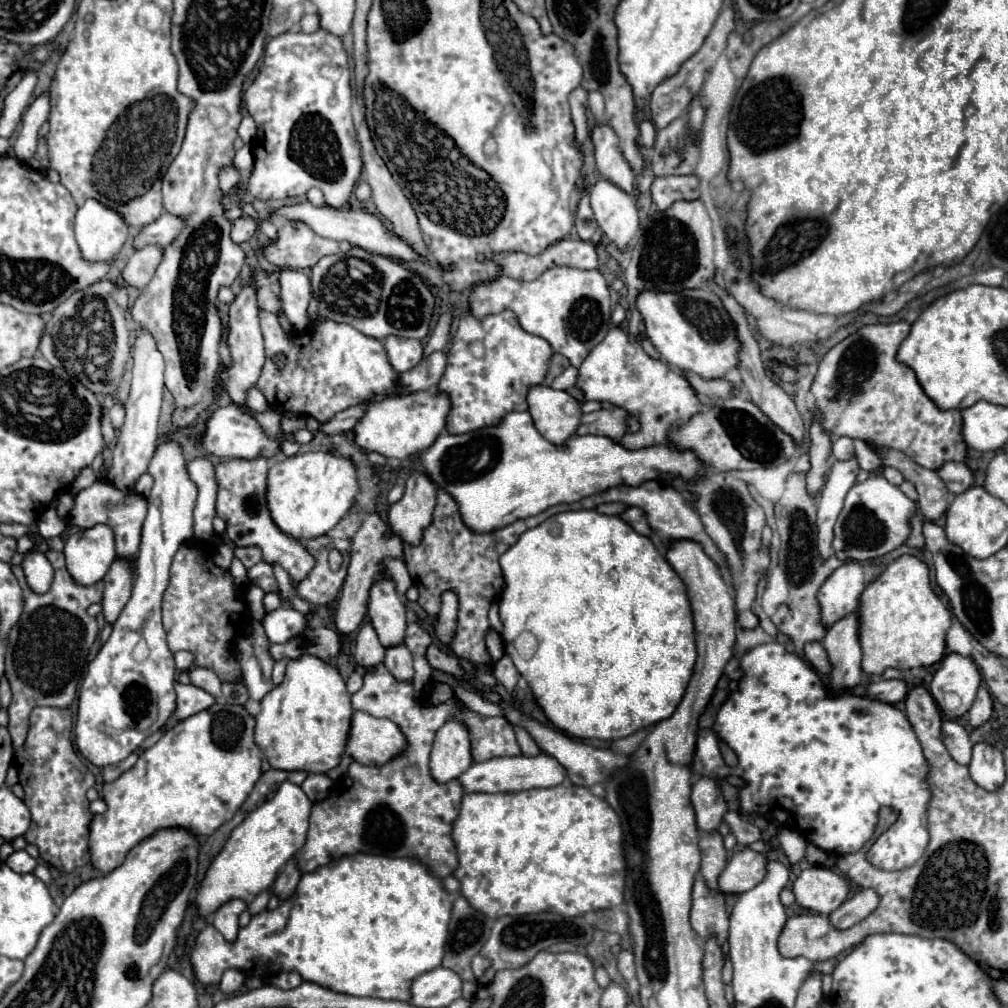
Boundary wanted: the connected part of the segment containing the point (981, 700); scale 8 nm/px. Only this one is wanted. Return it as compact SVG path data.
M980 687L976 701L974 701L972 709L968 711L968 721L972 727L980 727L990 719L990 715L992 715L992 697L986 687Z

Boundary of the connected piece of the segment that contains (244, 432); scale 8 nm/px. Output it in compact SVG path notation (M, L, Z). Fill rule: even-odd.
M228 405L228 407L218 407L216 411L212 411L212 415L206 421L206 429L204 435L200 437L200 447L204 447L206 453L216 455L216 457L242 457L242 459L254 459L254 457L272 457L278 453L278 445L280 439L268 439L262 431L260 425L256 423L256 419L252 419L252 415L248 415L246 411L242 411L236 405Z

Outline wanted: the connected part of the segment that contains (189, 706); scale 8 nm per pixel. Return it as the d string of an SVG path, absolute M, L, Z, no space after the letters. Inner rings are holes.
M176 683L176 695L178 695L178 707L174 711L174 715L168 719L168 727L172 727L174 723L198 713L198 711L204 711L208 709L216 697L210 695L208 691L196 687L196 685L182 685L182 683Z

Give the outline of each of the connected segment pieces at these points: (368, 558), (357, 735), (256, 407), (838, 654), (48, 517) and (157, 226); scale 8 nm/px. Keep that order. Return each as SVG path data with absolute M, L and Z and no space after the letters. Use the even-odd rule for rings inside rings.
M368 513L362 521L362 527L358 529L358 533L352 539L352 549L350 549L350 565L348 565L348 575L342 587L342 595L338 601L338 613L336 613L336 629L344 631L344 633L352 633L354 629L360 627L362 617L366 615L366 599L368 599L368 591L372 587L374 577L380 573L382 563L388 557L400 557L402 559L402 539L392 533L388 535L388 525L380 519L380 515Z
M356 711L346 749L354 761L362 765L386 765L408 749L408 741L390 719L378 719Z
M252 387L252 389L248 391L246 403L248 403L248 407L250 407L252 411L266 411L266 409L270 409L268 401L264 399L264 395L262 395L262 393L260 393L256 387Z
M860 609L844 615L826 631L824 649L832 659L830 683L834 689L854 689L862 681L860 651Z
M48 507L40 517L38 517L38 533L44 539L52 539L58 537L64 531L64 521L56 515L54 507Z
M164 213L160 219L156 219L154 223L146 225L140 235L134 239L134 247L140 249L148 243L160 245L160 247L168 247L186 227L186 219L172 215L172 213Z

